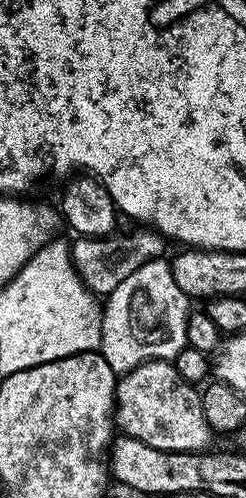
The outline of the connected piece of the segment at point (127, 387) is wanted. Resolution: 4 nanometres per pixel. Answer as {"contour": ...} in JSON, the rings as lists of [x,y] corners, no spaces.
{"contour":[[[171,361],[144,362],[116,383],[114,422],[125,435],[159,450],[207,451],[214,441],[202,412],[201,391],[179,374]]]}

